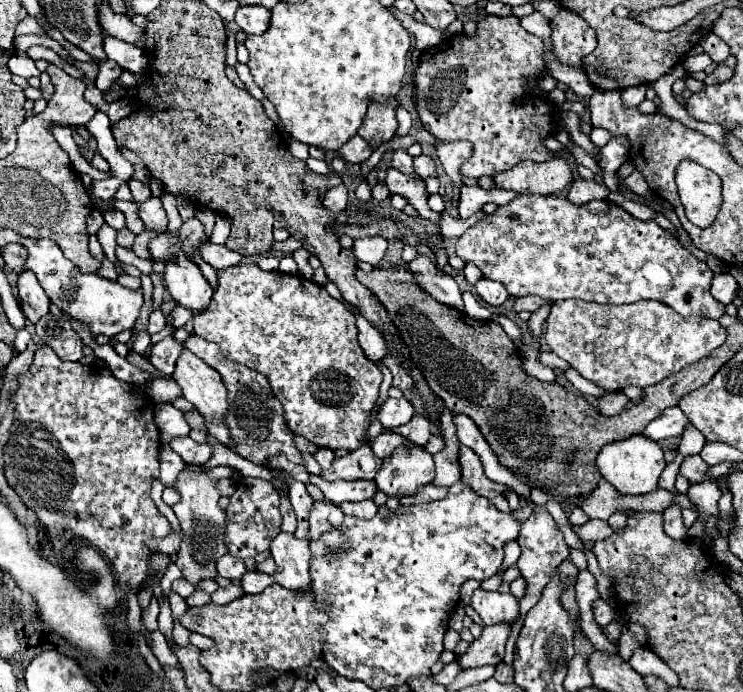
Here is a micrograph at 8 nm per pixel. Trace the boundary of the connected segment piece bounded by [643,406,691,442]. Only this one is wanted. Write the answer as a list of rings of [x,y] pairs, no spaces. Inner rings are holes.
[[[679,406],[667,408],[665,412],[661,412],[653,422],[649,422],[649,426],[645,428],[645,436],[659,442],[663,438],[671,438],[671,436],[681,436],[685,432],[685,428],[689,426],[689,418],[685,416],[685,412],[681,412]]]

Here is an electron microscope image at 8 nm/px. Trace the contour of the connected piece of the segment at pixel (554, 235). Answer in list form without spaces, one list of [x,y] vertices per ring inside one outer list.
[[[523,194],[471,226],[457,240],[455,248],[457,256],[465,262],[477,264],[485,278],[503,282],[513,298],[535,294],[545,296],[545,300],[551,302],[561,298],[579,298],[597,304],[627,304],[643,298],[659,300],[681,316],[707,316],[719,320],[725,314],[725,306],[719,300],[713,300],[709,292],[713,272],[705,262],[685,250],[671,230],[661,228],[655,220],[637,220],[609,200],[593,200],[575,206],[567,198],[559,196]]]

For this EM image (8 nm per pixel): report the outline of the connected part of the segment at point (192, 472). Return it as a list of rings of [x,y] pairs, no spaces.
[[[187,466],[175,482],[175,488],[181,494],[181,502],[173,506],[179,522],[181,522],[181,530],[185,532],[181,550],[177,552],[177,560],[175,564],[181,568],[183,578],[189,580],[195,590],[199,590],[199,584],[207,578],[217,576],[217,560],[227,552],[225,542],[223,542],[223,532],[225,532],[225,512],[217,506],[219,502],[219,492],[215,490],[215,482],[209,480],[205,476],[205,472],[201,472],[195,466]]]

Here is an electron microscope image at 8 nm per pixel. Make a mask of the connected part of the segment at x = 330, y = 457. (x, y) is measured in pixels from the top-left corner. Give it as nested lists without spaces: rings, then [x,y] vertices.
[[[317,448],[315,452],[315,460],[321,464],[321,468],[329,468],[335,460],[335,452],[329,448]]]

